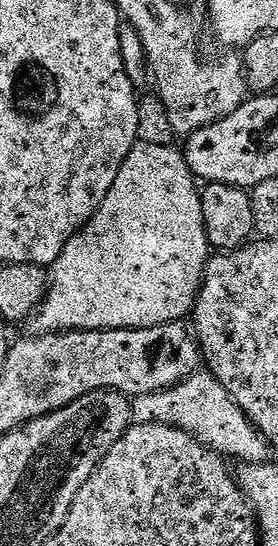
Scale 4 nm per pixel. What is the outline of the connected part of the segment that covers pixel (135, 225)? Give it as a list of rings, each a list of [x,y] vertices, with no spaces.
[[[139,140],[135,142],[132,152],[128,152],[116,176],[116,184],[112,184],[108,196],[104,196],[104,204],[100,204],[92,220],[88,220],[88,224],[84,224],[84,228],[75,232],[72,240],[64,244],[60,256],[49,267],[46,298],[33,315],[32,322],[39,326],[37,329],[43,334],[60,334],[64,330],[139,330],[140,328],[156,328],[160,324],[169,322],[183,321],[194,309],[198,290],[202,287],[206,264],[211,257],[212,247],[204,228],[204,208],[200,186],[188,168],[185,153],[181,149],[173,150],[170,146],[161,146],[158,142]]]

